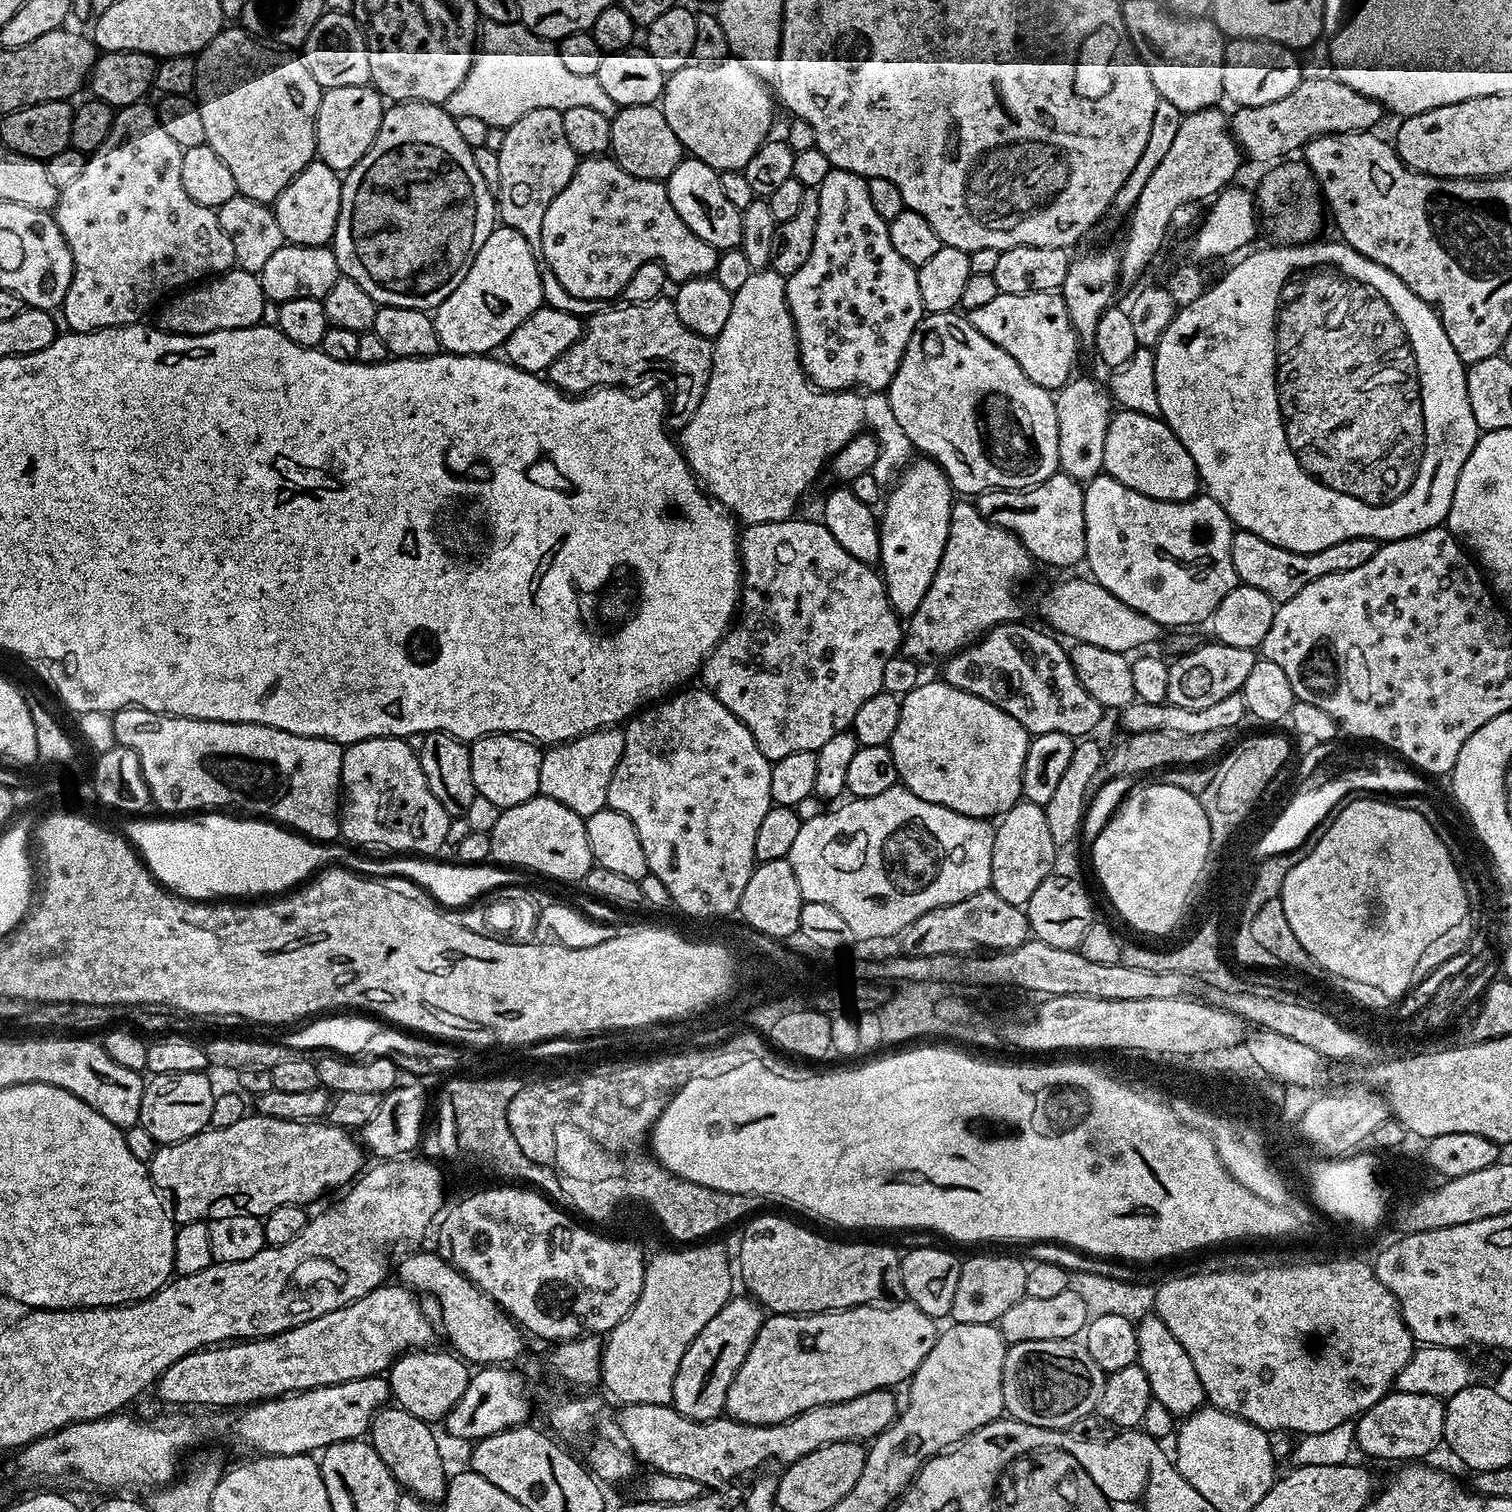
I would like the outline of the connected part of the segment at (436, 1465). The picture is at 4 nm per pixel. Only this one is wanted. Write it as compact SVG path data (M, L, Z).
M385 1406L372 1419L370 1443L372 1448L386 1462L390 1474L401 1489L407 1490L419 1500L440 1502L448 1488L449 1473L444 1473L444 1456L440 1444L432 1433L433 1425L415 1417L399 1406Z

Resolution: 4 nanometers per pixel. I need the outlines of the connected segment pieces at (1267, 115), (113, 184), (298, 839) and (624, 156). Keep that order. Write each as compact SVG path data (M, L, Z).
M1333 78L1326 82L1301 80L1300 85L1279 102L1236 108L1231 113L1230 123L1232 137L1239 144L1241 153L1256 164L1268 166L1291 157L1288 156L1291 152L1299 153L1305 144L1319 136L1373 131L1383 116L1386 116L1386 109L1377 100L1366 98L1366 94L1358 94Z
M148 102L131 104L115 113L106 142L85 159L78 179L59 189L54 215L72 255L70 290L66 290L62 313L73 332L139 324L169 294L227 272L236 263L234 246L222 234L215 211L186 194L186 186L182 186L182 150L162 130L156 121L156 109Z
M204 812L195 816L160 818L164 820L158 821L140 819L144 818L125 819L128 821L120 826L121 835L132 844L145 867L163 887L197 902L212 897L252 898L275 895L282 890L284 884L291 884L292 880L304 876L304 872L312 868L312 864L319 864L322 859L318 842L313 842L273 821L260 818L235 816L224 812Z
M643 104L620 108L616 115L611 117L611 122L610 156L618 166L622 166L622 170L626 170L626 174L634 178L661 182L667 181L668 176L674 174L674 166L680 164L685 150L678 142L678 134L670 130L670 122L666 122L663 107L656 104Z

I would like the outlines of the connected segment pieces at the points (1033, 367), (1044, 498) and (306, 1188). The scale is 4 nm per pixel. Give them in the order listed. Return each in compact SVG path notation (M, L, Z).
M999 292L987 306L967 313L968 320L994 346L1006 350L1018 366L1038 386L1049 390L1059 390L1073 379L1076 359L1080 356L1082 345L1076 338L1076 331L1066 314L1063 295L1055 292L1031 292L1030 294L1006 294Z
M1057 470L1046 482L1023 490L993 490L981 492L974 503L990 522L1013 532L1023 542L1033 561L1068 568L1081 563L1086 550L1086 522L1084 521L1084 489L1081 481Z
M245 1114L238 1122L234 1122L234 1126L222 1126L221 1128L209 1127L203 1132L194 1134L190 1138L186 1138L177 1144L161 1144L157 1147L156 1153L152 1155L152 1159L147 1161L148 1174L152 1178L152 1184L156 1188L160 1201L164 1203L165 1210L171 1216L173 1224L179 1226L189 1224L190 1222L198 1222L199 1220L207 1221L208 1216L208 1184L216 1191L216 1196L220 1200L229 1200L233 1205L233 1209L246 1212L250 1216L265 1217L271 1214L278 1206L283 1204L298 1204L308 1206L311 1200L316 1200L323 1194L327 1188L336 1188L344 1180L344 1175L351 1170L352 1164L346 1157L352 1152L351 1135L346 1134L343 1128L334 1128L324 1122L297 1122L294 1120L279 1120L278 1118L270 1118L269 1116L261 1116L259 1114Z

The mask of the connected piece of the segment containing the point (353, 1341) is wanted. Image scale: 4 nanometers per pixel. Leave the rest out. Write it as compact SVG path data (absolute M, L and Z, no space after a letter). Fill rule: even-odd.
M385 1282L379 1288L370 1290L370 1294L366 1294L362 1298L358 1298L354 1302L350 1302L346 1307L338 1310L330 1310L326 1314L322 1314L318 1318L314 1318L310 1322L298 1325L297 1328L288 1328L285 1332L277 1332L275 1336L266 1336L263 1338L244 1338L239 1342L225 1342L219 1346L209 1346L201 1348L198 1352L191 1352L182 1358L178 1358L178 1362L174 1362L154 1385L154 1392L157 1392L162 1399L168 1404L209 1404L210 1407L216 1408L212 1410L224 1410L220 1408L232 1408L237 1406L247 1406L262 1400L275 1400L278 1396L286 1396L294 1392L305 1392L311 1388L321 1388L322 1386L334 1386L342 1382L350 1382L358 1378L366 1378L367 1376L379 1376L387 1373L391 1369L394 1361L403 1354L413 1349L427 1349L433 1342L432 1340L432 1324L424 1317L424 1312L420 1309L417 1293L413 1289L399 1282Z

